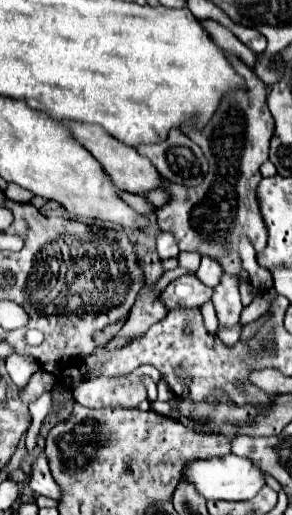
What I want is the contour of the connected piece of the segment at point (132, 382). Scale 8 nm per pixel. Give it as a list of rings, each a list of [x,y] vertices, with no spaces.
[[[140,366],[132,374],[120,378],[100,376],[98,380],[86,380],[72,392],[72,396],[78,404],[86,408],[136,408],[147,399],[147,391],[140,382],[140,374],[150,374],[153,380],[160,378],[160,373],[154,366]]]

